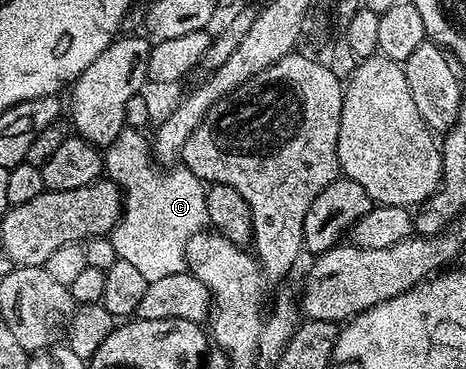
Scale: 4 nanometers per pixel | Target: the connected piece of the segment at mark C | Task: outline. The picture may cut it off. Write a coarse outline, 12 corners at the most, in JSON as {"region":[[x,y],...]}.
{"region":[[124,128],[104,170],[124,198],[111,231],[146,279],[187,270],[208,226],[207,186],[165,169]]}

